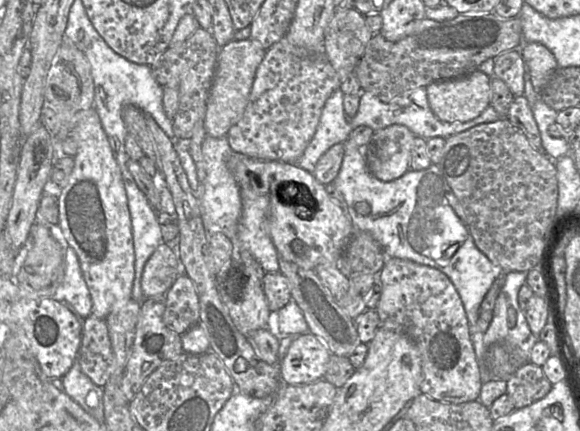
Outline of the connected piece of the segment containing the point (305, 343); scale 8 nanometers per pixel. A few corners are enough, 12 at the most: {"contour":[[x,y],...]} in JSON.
{"contour":[[314,334],[296,336],[276,364],[281,383],[324,378],[330,355]]}

